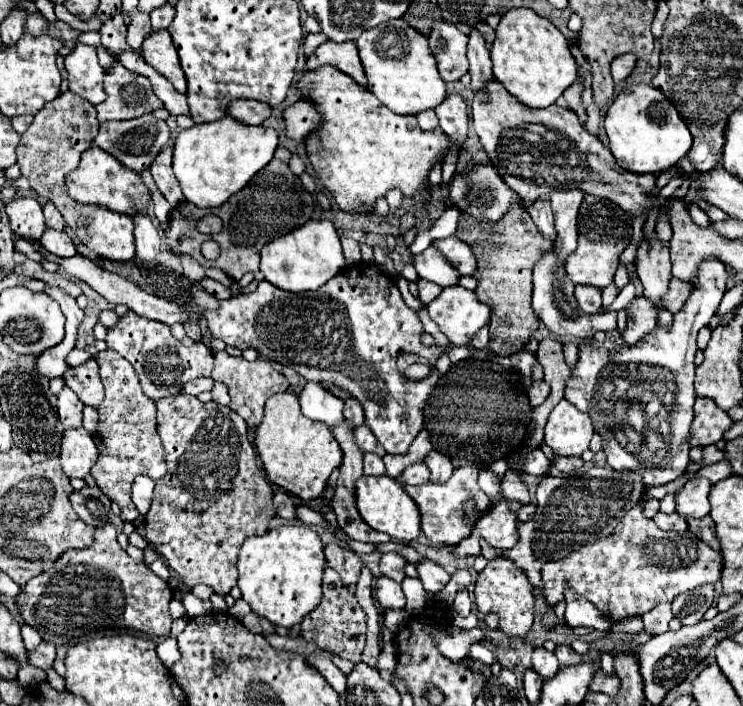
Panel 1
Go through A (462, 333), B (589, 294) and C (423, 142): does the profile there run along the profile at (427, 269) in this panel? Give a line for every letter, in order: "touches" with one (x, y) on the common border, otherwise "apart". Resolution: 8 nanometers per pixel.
A: touches (450, 285)
B: apart
C: apart

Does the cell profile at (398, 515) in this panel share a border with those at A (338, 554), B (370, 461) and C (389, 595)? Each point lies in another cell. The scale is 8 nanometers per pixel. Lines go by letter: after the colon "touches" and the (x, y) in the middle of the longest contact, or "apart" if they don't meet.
A: apart
B: touches (374, 475)
C: apart

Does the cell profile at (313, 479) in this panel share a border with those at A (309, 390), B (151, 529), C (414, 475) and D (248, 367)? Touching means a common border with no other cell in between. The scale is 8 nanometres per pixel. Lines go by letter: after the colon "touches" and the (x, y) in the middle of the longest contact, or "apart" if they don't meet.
A: touches (308, 417)
B: touches (266, 475)
C: apart
D: touches (265, 402)

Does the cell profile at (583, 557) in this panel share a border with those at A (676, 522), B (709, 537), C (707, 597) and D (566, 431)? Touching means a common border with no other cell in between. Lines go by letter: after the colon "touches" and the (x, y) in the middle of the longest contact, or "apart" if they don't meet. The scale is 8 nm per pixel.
A: touches (665, 530)
B: touches (702, 541)
C: touches (692, 589)
D: apart

